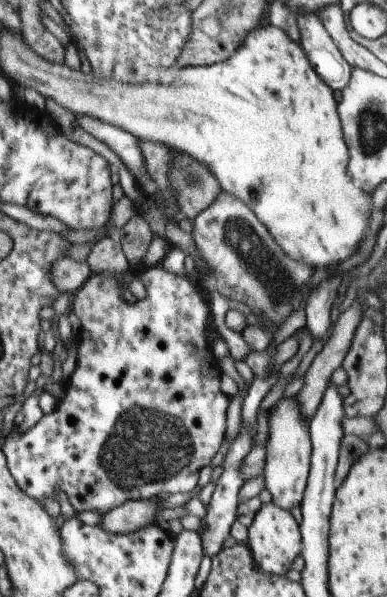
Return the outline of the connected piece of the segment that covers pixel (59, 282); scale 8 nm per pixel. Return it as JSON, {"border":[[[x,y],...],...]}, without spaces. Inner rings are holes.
{"border":[[[59,258],[53,262],[49,270],[51,282],[59,292],[71,292],[79,290],[83,283],[92,275],[87,260],[79,262],[70,258]]]}

